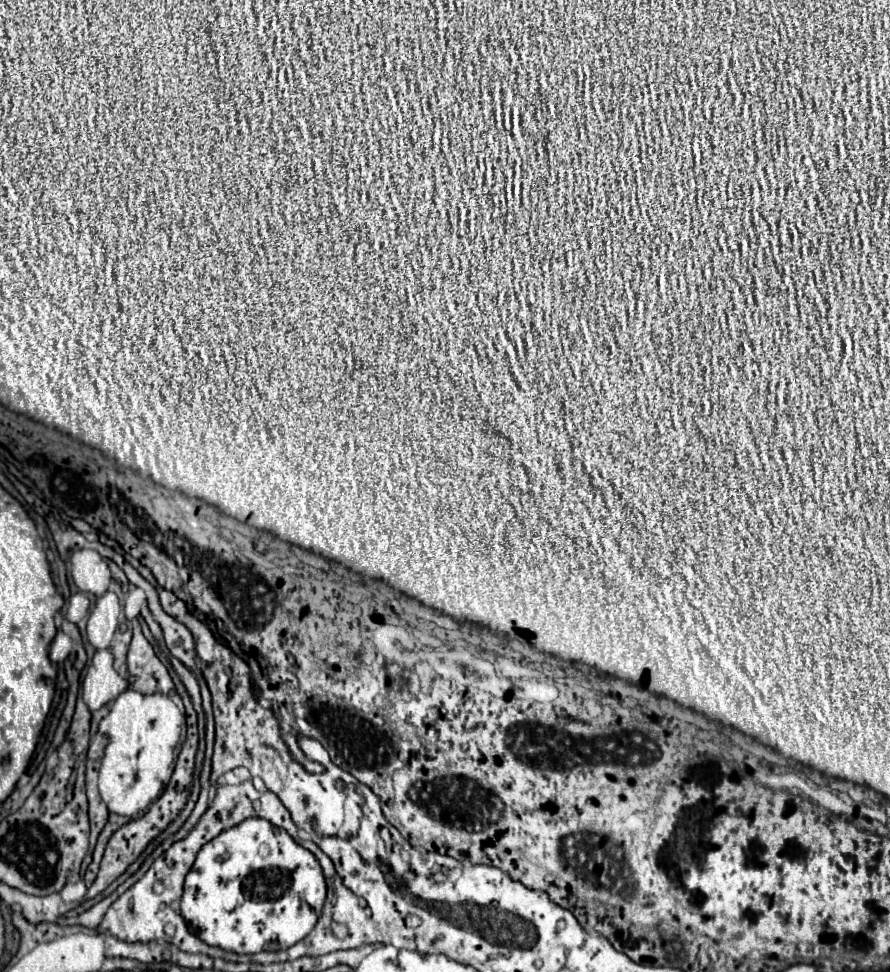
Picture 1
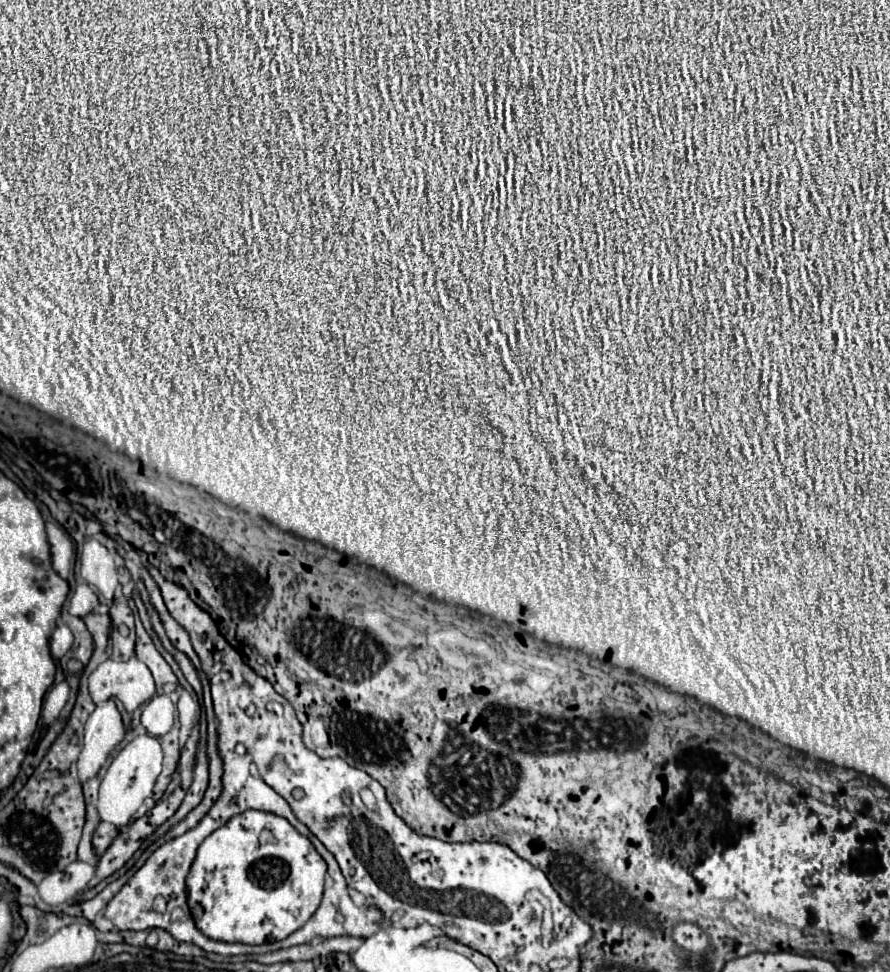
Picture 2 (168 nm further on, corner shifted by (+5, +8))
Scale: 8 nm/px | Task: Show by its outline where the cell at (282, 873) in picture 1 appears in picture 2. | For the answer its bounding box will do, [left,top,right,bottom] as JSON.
[187,810,327,944]

